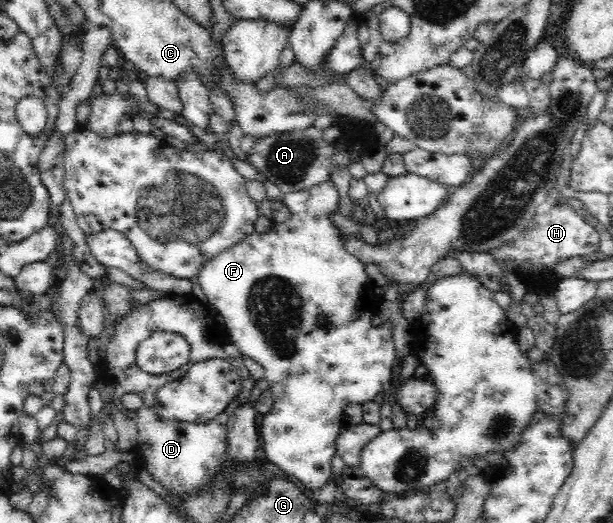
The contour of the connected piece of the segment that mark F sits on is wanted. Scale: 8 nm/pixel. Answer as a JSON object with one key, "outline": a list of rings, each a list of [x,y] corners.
{"outline":[[[329,181],[313,186],[311,191],[289,193],[283,200],[291,211],[291,218],[287,222],[273,224],[271,229],[264,233],[253,232],[243,242],[220,251],[215,258],[207,261],[197,274],[199,284],[197,293],[210,308],[217,308],[224,320],[223,325],[226,327],[230,342],[237,346],[241,354],[249,356],[253,362],[257,362],[261,368],[264,368],[264,379],[270,384],[270,392],[273,396],[273,408],[267,415],[264,415],[263,424],[261,424],[261,446],[264,447],[267,460],[281,467],[289,476],[293,476],[293,480],[311,497],[333,478],[334,446],[339,433],[346,426],[345,409],[351,404],[363,407],[366,403],[374,402],[377,396],[382,393],[387,394],[393,389],[393,366],[395,366],[397,353],[394,348],[394,339],[391,336],[390,323],[385,322],[379,326],[373,326],[371,323],[373,316],[377,314],[376,307],[381,300],[378,295],[379,286],[365,275],[365,263],[357,260],[353,254],[344,251],[342,245],[344,235],[340,234],[338,228],[329,222],[328,216],[338,210],[339,196],[333,183]]]}

